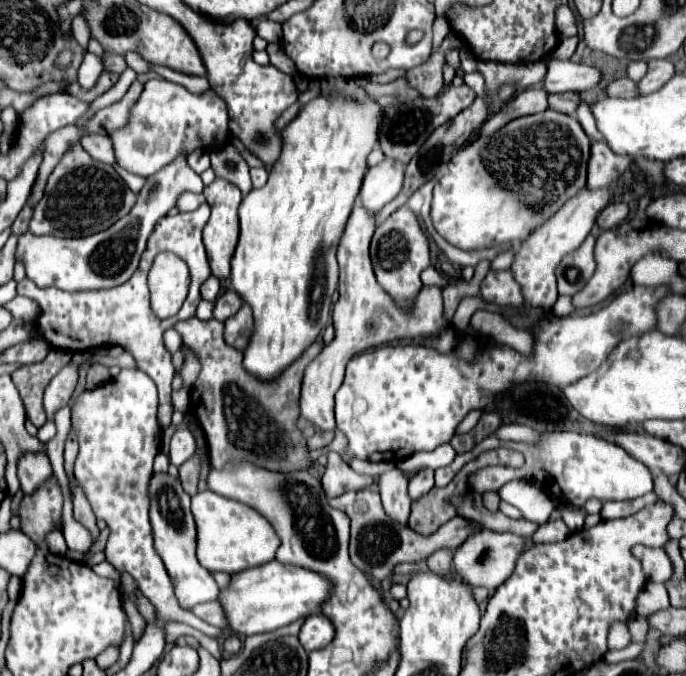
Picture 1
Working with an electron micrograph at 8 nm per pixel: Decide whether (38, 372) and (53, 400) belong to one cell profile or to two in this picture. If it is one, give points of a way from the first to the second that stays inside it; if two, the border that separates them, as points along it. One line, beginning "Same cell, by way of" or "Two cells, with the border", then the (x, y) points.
Two cells, with the border (47, 421), (43, 407), (44, 390), (51, 382), (51, 379), (65, 365), (72, 361), (72, 354)

